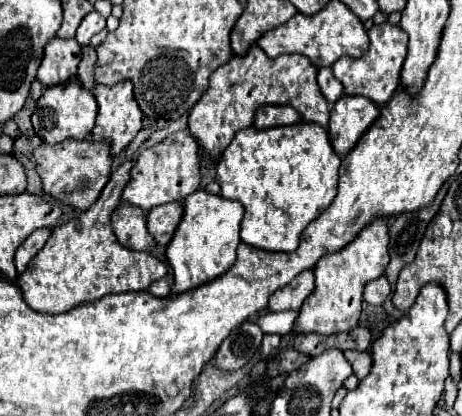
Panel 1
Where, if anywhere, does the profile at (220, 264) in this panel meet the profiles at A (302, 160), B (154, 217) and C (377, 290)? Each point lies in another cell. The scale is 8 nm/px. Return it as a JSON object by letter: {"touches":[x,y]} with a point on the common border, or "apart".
{"A":{"touches":[242,215]},"B":{"touches":[177,224]},"C":"apart"}

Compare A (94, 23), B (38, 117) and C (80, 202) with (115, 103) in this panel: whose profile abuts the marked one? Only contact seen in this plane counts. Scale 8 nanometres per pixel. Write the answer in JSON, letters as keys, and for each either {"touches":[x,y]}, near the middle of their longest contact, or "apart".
{"A":"apart","B":{"touches":[97,111]},"C":{"touches":[103,138]}}

